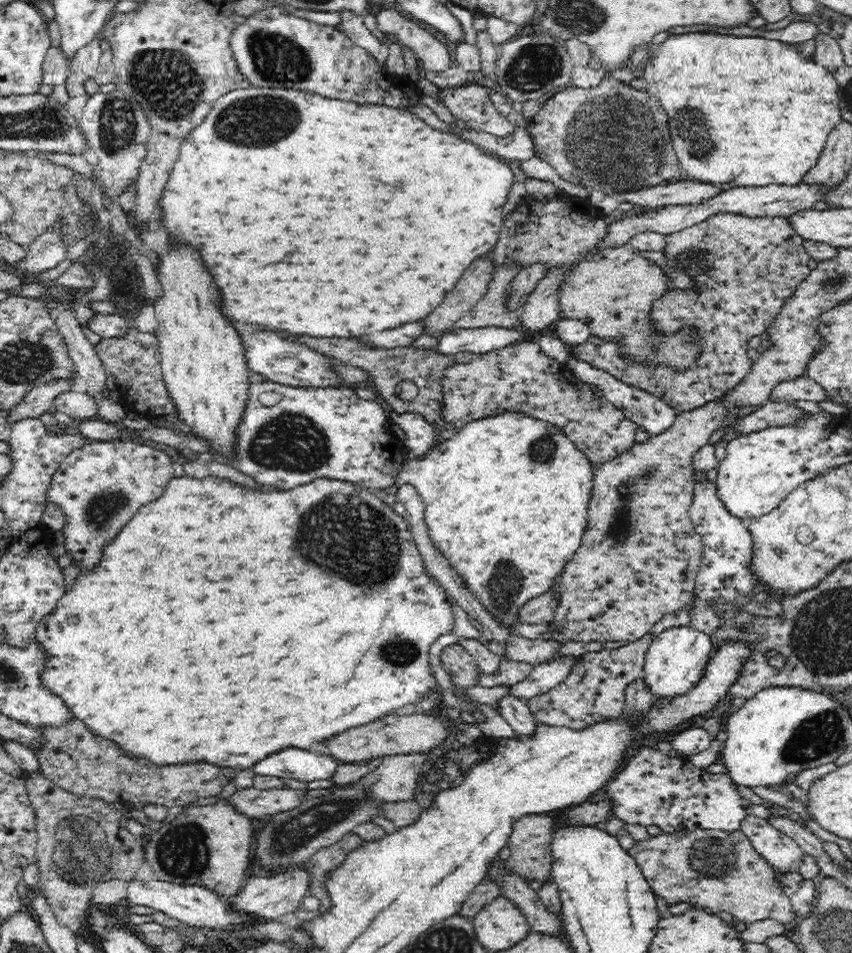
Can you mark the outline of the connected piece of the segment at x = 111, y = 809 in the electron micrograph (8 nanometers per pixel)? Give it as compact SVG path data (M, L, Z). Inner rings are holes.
M34 771L26 772L24 787L35 816L35 864L39 870L40 895L57 921L77 933L78 929L83 930L83 917L97 882L134 880L145 861L143 846L112 804L72 797Z

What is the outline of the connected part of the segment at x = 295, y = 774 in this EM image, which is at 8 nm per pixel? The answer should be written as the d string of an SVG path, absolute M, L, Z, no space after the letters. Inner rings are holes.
M288 747L269 754L251 770L262 776L313 782L332 778L339 760L332 755L310 752L309 749Z

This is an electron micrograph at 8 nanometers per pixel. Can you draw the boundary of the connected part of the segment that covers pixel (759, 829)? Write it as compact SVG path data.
M752 813L744 815L739 827L754 843L754 847L779 871L798 872L802 849L790 836L772 827L766 819Z

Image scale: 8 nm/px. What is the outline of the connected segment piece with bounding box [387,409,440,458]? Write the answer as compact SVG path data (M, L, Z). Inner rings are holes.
M387 410L389 419L403 430L407 436L404 442L409 458L426 454L436 440L440 431L437 425L428 422L424 415L414 411Z

